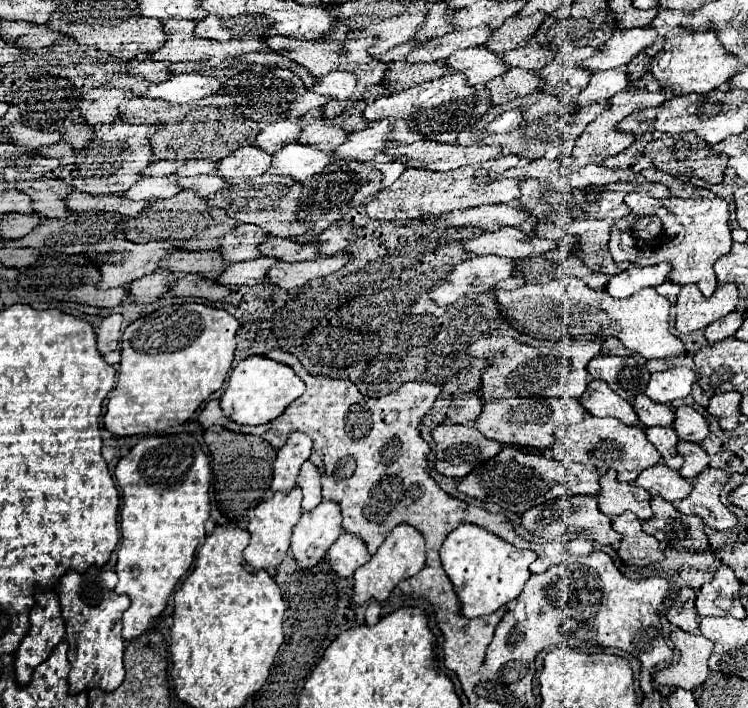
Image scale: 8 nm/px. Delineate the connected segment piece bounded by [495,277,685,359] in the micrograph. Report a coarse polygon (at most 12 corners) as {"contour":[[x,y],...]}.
{"contour":[[581,279],[495,289],[519,333],[613,335],[645,359],[681,355],[667,297]]}

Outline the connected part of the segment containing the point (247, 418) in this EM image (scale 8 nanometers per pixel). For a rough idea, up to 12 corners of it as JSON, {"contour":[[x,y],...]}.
{"contour":[[239,361],[219,403],[239,425],[277,419],[303,391],[287,365]]}

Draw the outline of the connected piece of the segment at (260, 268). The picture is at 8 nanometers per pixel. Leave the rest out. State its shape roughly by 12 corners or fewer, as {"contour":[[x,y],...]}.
{"contour":[[241,261],[229,265],[219,285],[257,285],[277,261]]}

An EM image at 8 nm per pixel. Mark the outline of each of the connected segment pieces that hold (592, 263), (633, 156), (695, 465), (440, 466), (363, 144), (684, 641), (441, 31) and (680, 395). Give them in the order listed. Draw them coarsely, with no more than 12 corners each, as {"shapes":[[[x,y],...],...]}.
{"shapes":[[[577,219],[561,233],[577,237],[575,255],[589,269],[617,275],[607,249],[613,219]],[[637,137],[631,147],[603,161],[607,169],[637,165],[647,143]],[[679,441],[685,459],[679,471],[685,479],[697,477],[709,455],[697,443]],[[445,423],[431,431],[433,469],[465,477],[503,445],[473,427]],[[389,121],[351,133],[335,159],[389,163]],[[673,629],[679,661],[657,671],[659,685],[697,689],[709,675],[713,643]],[[441,1],[429,5],[413,41],[449,33],[449,9]],[[689,367],[651,373],[645,393],[669,405],[685,399],[695,373]]]}

